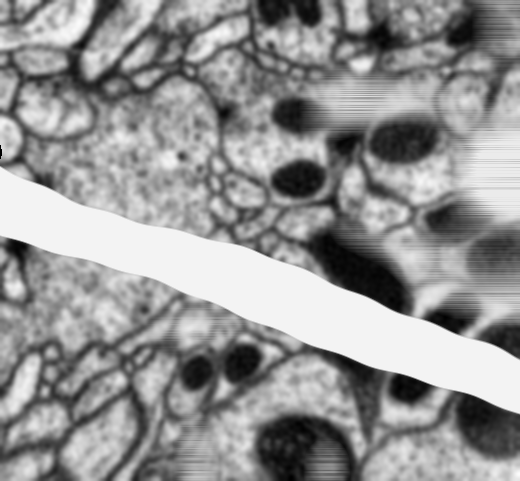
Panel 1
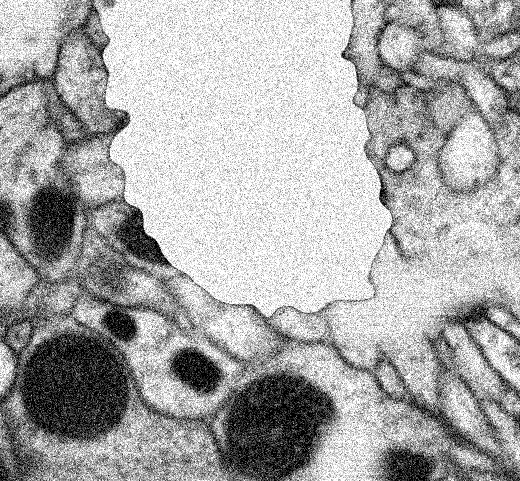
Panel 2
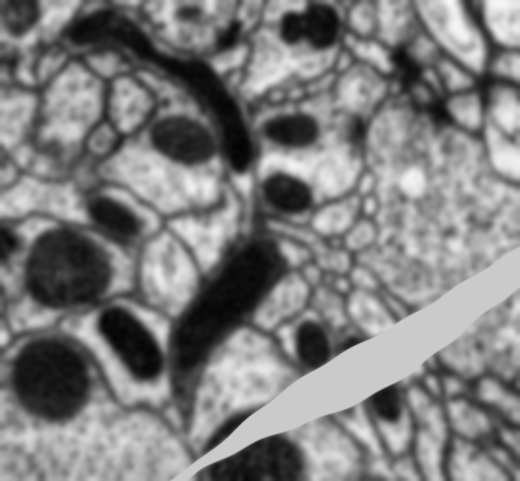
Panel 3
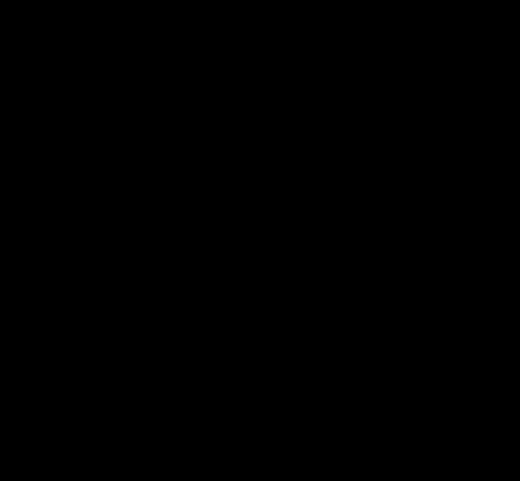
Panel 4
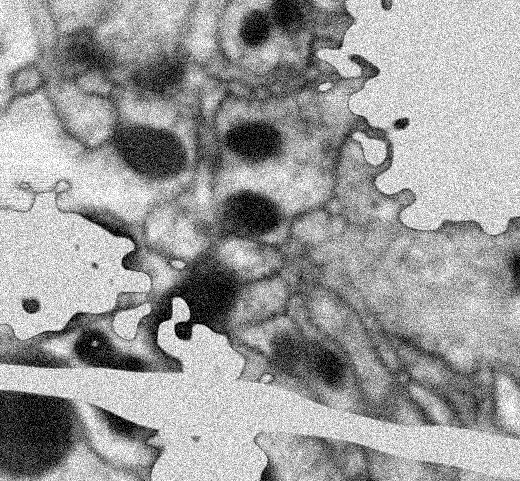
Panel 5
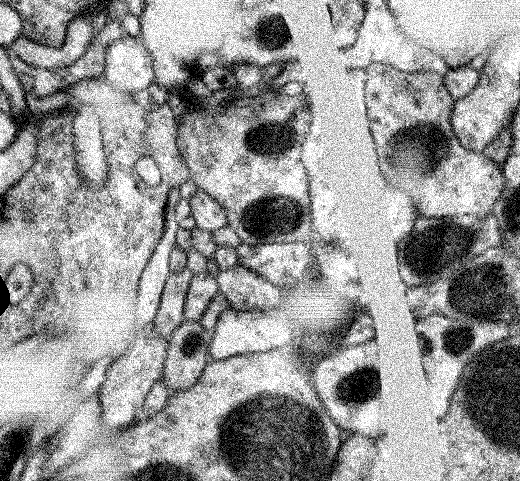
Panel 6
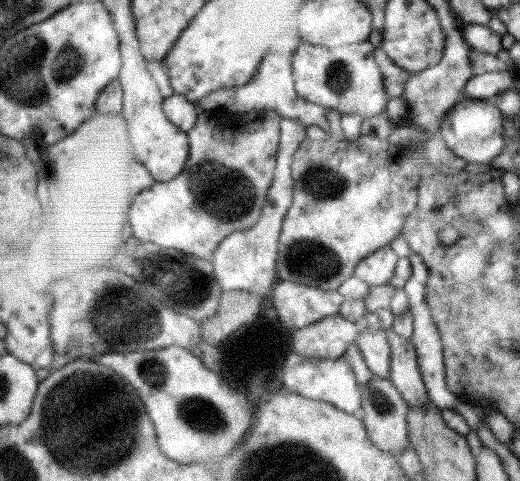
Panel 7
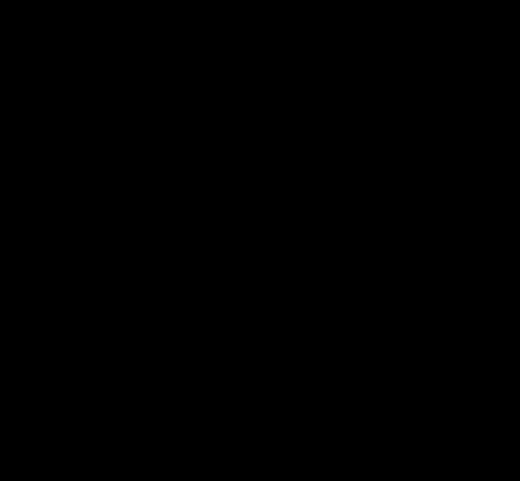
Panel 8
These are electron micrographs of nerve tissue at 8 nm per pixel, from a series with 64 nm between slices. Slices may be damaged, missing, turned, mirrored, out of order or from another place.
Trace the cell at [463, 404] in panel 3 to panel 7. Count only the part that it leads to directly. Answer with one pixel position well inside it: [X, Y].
[491, 474]

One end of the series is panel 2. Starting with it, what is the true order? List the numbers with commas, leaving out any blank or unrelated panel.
2, 6, 7, 5, 1, 3

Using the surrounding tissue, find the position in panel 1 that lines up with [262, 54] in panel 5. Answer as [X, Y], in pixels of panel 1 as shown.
[300, 35]

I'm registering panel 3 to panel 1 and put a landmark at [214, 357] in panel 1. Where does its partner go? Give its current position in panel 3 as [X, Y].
[336, 334]

